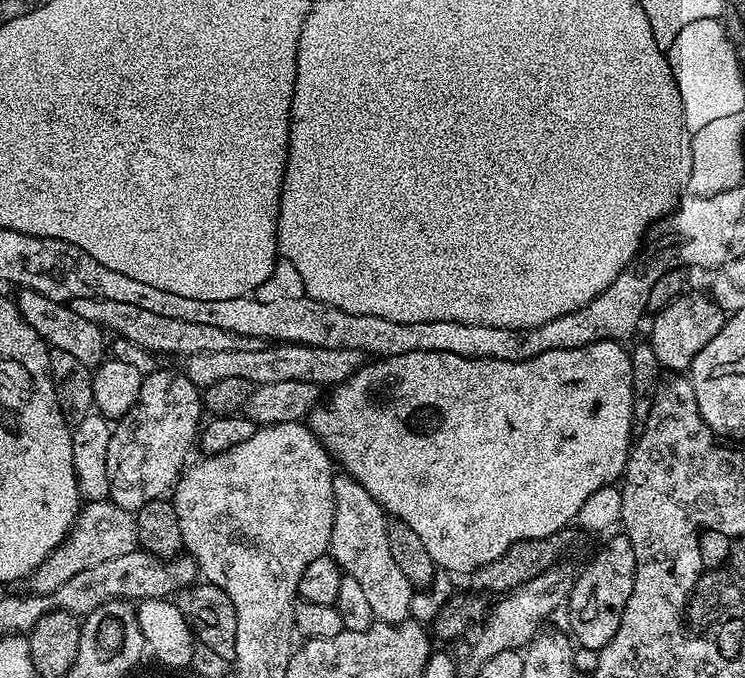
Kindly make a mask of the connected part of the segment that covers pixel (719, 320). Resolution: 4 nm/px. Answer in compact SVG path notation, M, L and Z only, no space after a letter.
M689 291L655 313L651 319L650 343L661 369L672 374L684 374L691 369L694 358L702 350L702 346L706 346L718 334L718 330L722 330L726 313L712 301L711 295L699 296L698 293Z

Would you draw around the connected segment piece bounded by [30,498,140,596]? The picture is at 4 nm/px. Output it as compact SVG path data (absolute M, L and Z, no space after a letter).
M108 498L85 503L64 541L32 571L31 591L37 596L49 596L51 592L58 590L58 586L62 586L62 582L70 582L74 574L82 574L82 570L90 566L98 566L102 562L110 562L110 558L122 558L122 554L137 551L139 542L140 530L136 527L133 513L119 508Z

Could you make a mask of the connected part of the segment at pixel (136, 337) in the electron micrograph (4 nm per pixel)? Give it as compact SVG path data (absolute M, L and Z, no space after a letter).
M74 298L70 301L74 313L79 318L96 323L100 329L107 330L117 337L133 340L153 354L164 356L180 356L217 353L219 351L262 350L265 341L259 336L243 336L230 330L222 330L222 326L206 326L206 322L182 322L182 318L166 318L166 314L154 314L154 310L146 310L142 306L130 306L130 302L114 302L102 298Z

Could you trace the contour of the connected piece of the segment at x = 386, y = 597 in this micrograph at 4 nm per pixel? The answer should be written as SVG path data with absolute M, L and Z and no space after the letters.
M335 473L332 478L332 485L334 486L335 518L331 527L329 553L335 557L341 571L345 575L355 578L361 585L377 621L385 624L403 623L411 615L410 608L414 589L409 579L399 569L390 551L388 520L383 508L374 502L374 498L370 497L369 492L348 473Z

